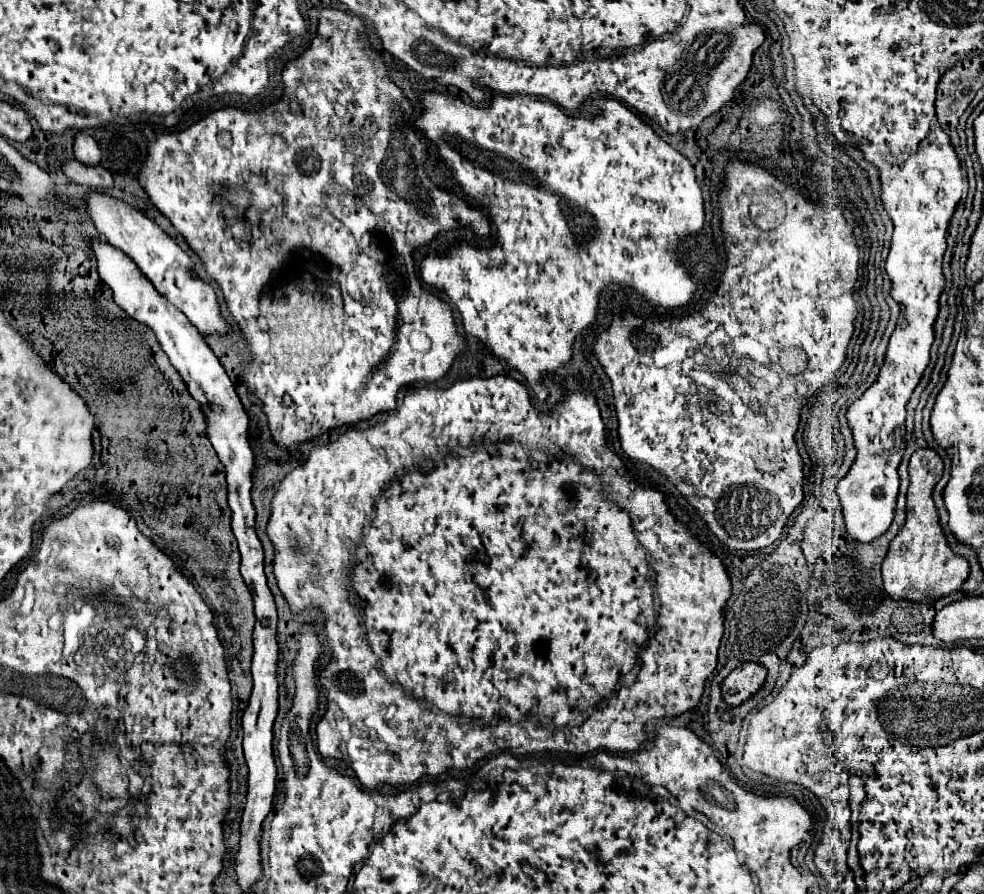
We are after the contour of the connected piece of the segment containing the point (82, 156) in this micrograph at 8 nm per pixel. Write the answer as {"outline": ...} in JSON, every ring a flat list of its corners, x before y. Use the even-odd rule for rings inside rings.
{"outline":[[78,132,76,134,76,140,74,140,74,156,76,160,92,166,92,164,98,164,100,158,102,158,102,152,96,144,96,140,84,132]]}

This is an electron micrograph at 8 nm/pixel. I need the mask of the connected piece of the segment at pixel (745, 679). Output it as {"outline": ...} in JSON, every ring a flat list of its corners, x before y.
{"outline":[[746,662,738,666,722,684,722,700,734,708,752,698,766,680,766,668,754,662]]}

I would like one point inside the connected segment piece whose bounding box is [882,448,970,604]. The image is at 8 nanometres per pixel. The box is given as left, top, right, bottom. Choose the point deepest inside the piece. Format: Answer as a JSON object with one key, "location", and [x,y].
{"location":[919,566]}

